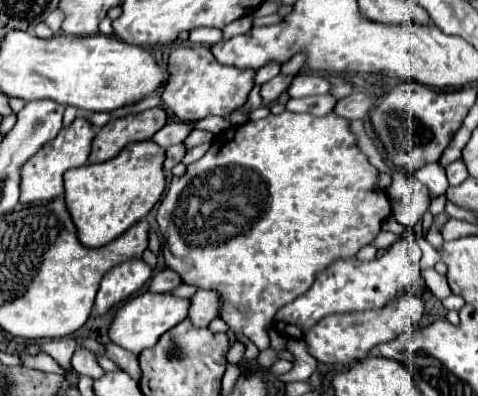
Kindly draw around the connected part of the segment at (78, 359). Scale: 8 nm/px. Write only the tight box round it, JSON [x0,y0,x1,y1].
[72,349,106,379]

